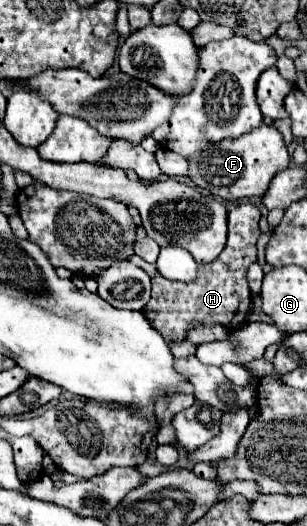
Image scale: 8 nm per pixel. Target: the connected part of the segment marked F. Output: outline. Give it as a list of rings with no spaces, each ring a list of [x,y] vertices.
[[[261,124],[253,132],[247,132],[245,136],[209,144],[205,152],[201,152],[201,156],[193,156],[193,160],[187,162],[189,162],[189,180],[195,186],[223,200],[239,200],[249,196],[263,196],[269,188],[271,178],[289,166],[291,156],[287,152],[281,132],[275,126]]]

